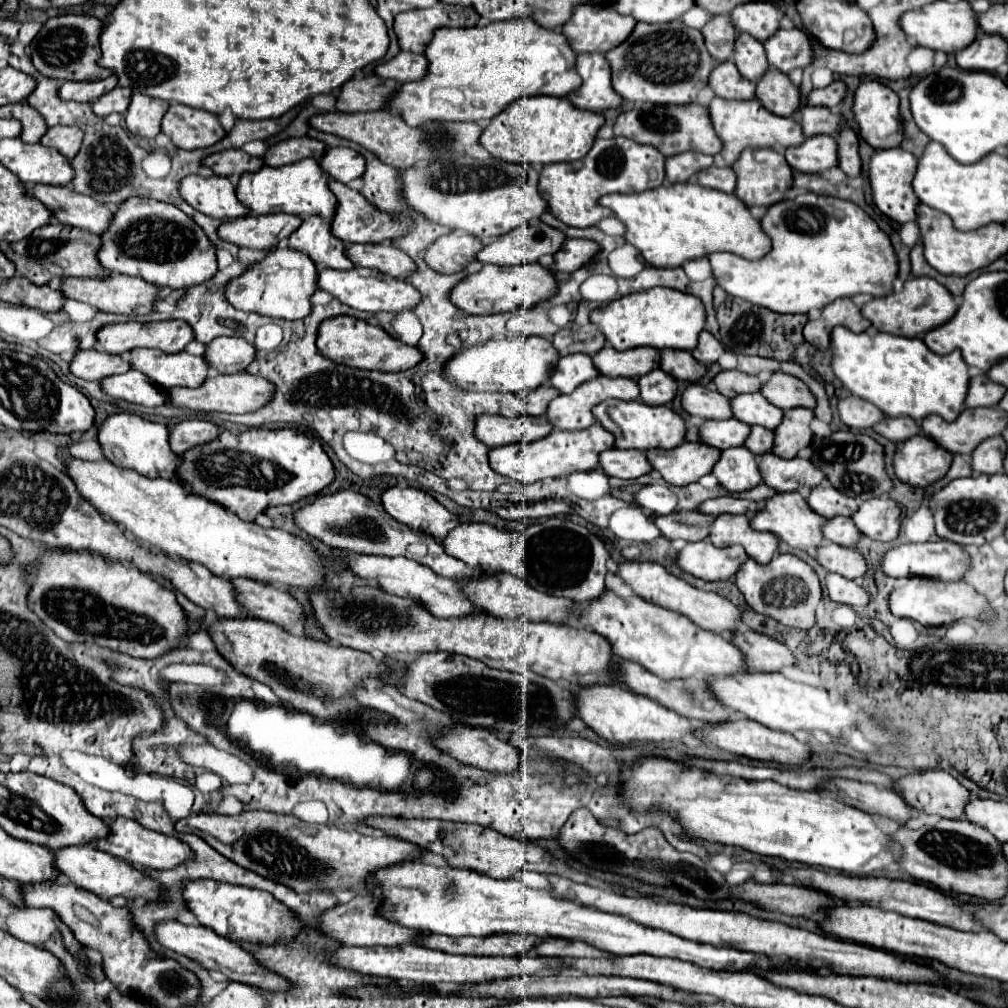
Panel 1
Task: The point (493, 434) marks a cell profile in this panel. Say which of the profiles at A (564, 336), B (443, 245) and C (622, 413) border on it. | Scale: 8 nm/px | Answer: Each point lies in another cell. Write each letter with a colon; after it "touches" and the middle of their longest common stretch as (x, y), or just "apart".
A: apart
B: apart
C: apart

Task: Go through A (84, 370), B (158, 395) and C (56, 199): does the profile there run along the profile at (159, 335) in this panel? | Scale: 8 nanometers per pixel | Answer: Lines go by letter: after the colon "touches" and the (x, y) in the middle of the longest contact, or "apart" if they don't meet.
A: touches (109, 352)
B: apart
C: apart

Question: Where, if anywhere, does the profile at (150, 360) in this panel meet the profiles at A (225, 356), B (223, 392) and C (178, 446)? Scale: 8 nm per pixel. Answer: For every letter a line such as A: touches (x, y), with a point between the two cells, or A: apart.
A: touches (206, 362)
B: touches (190, 387)
C: apart

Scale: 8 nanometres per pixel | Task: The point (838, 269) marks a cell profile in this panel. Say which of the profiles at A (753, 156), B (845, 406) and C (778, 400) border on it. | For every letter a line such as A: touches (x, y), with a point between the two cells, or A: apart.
A: touches (774, 203)
B: apart
C: apart

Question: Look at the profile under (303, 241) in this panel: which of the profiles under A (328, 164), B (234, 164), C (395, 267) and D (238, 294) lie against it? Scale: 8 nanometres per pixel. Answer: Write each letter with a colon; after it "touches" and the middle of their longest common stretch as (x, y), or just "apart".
A: apart
B: apart
C: touches (347, 256)
D: touches (303, 253)

